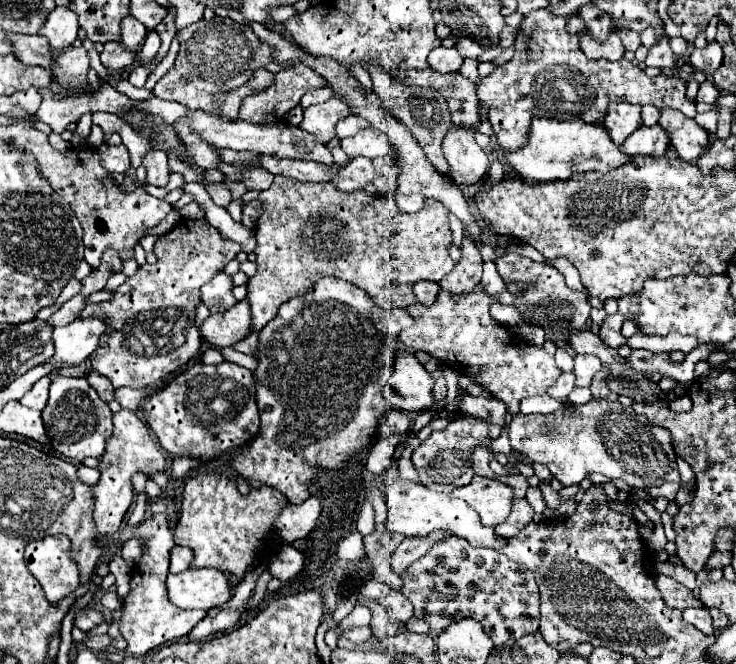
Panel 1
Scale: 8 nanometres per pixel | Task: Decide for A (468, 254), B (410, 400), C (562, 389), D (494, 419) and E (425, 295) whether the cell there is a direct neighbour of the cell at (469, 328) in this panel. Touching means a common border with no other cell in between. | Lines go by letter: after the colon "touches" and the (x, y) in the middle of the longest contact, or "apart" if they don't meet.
A: touches (460, 294)
B: touches (407, 349)
C: touches (553, 382)
D: touches (501, 401)
E: touches (432, 303)

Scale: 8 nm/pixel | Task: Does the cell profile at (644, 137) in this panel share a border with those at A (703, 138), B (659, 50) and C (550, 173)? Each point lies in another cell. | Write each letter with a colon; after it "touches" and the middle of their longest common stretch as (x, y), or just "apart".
A: touches (666, 132)
B: apart
C: touches (624, 151)

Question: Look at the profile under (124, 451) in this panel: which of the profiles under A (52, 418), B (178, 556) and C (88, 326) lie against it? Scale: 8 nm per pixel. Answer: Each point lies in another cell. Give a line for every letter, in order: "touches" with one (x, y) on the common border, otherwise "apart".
A: touches (109, 436)
B: apart
C: apart

